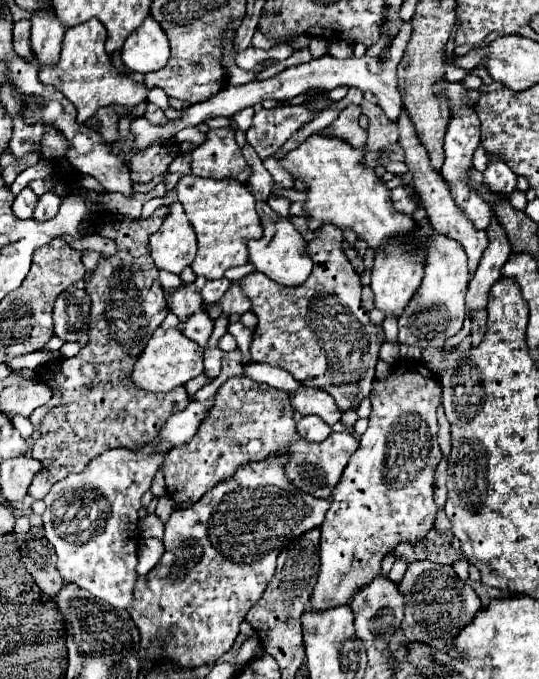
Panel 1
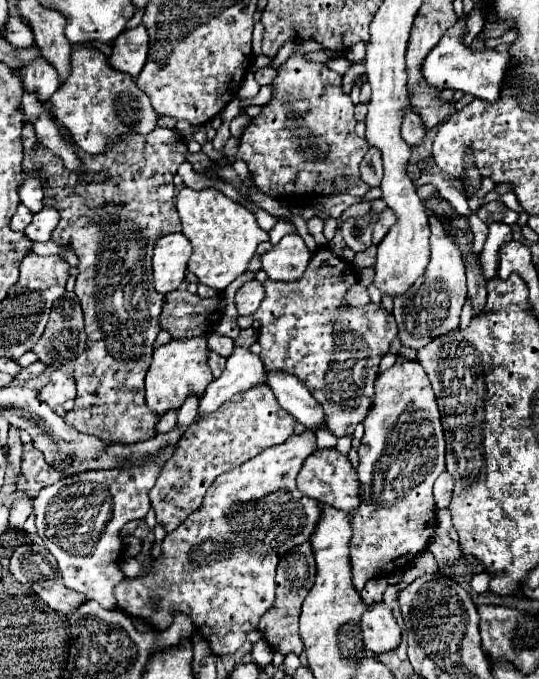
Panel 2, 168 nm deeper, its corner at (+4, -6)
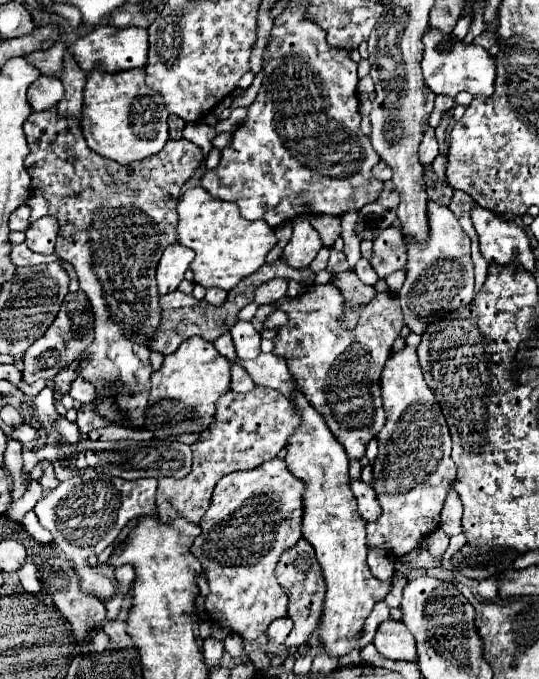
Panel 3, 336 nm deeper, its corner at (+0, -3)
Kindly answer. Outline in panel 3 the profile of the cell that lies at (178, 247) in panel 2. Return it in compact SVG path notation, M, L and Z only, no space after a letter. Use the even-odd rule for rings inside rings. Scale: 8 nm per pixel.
M172 243L166 247L158 263L158 269L156 269L156 281L158 281L160 295L170 293L180 285L192 259L194 259L194 251L188 247L182 247L180 243Z

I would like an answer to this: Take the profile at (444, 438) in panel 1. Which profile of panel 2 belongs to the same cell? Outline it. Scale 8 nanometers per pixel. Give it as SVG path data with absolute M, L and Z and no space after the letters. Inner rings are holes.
M442 472L440 478L434 484L434 500L436 500L436 508L448 508L450 498L454 488L455 480L448 472Z

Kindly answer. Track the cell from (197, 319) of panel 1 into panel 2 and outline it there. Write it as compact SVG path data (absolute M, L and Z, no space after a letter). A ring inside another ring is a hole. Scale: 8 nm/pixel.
M210 352L210 358L208 358L208 366L210 366L210 370L212 370L214 378L218 378L226 366L226 360L224 360L222 356L218 356L218 354L212 354L212 352Z

